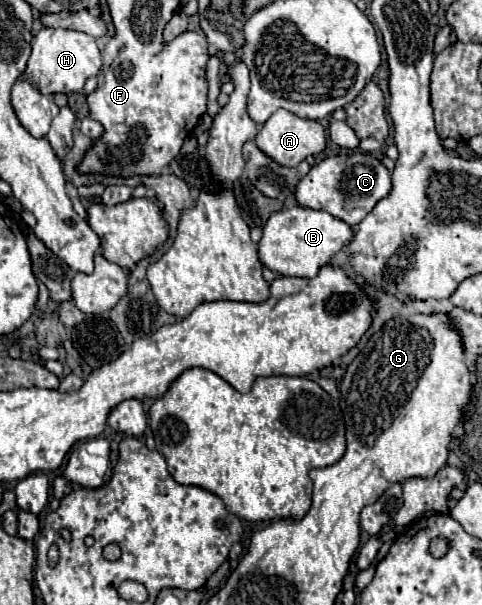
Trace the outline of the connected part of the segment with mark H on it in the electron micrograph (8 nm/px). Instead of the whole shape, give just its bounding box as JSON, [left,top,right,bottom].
[26,27,102,95]

